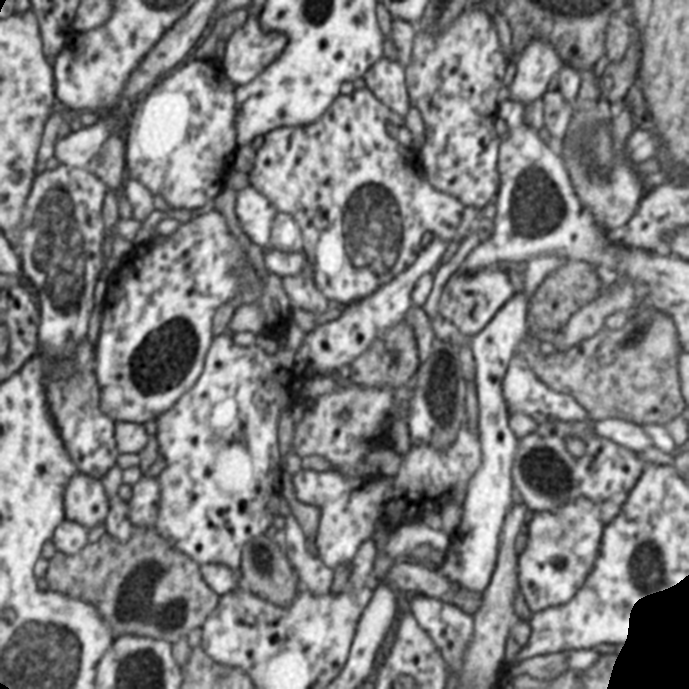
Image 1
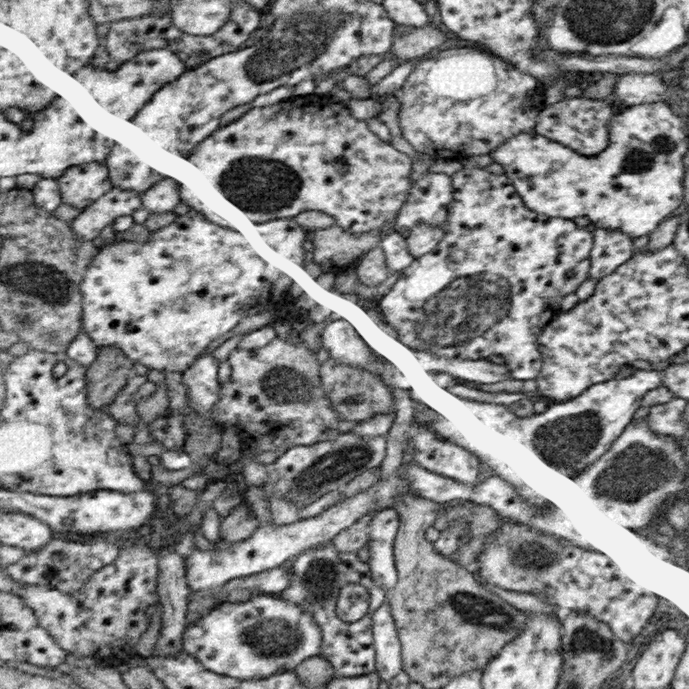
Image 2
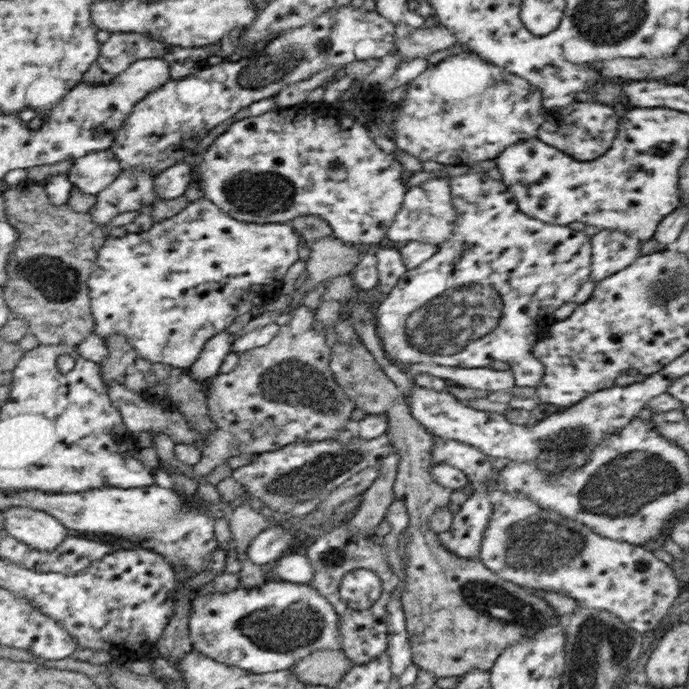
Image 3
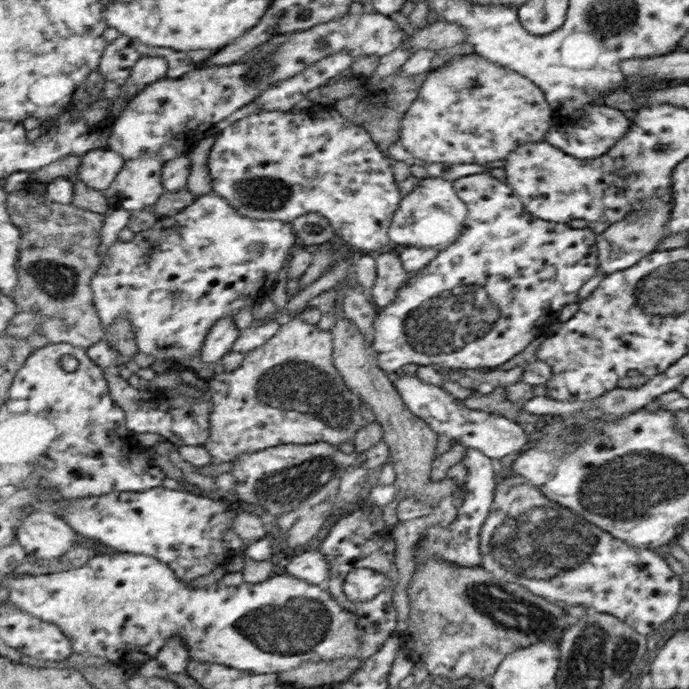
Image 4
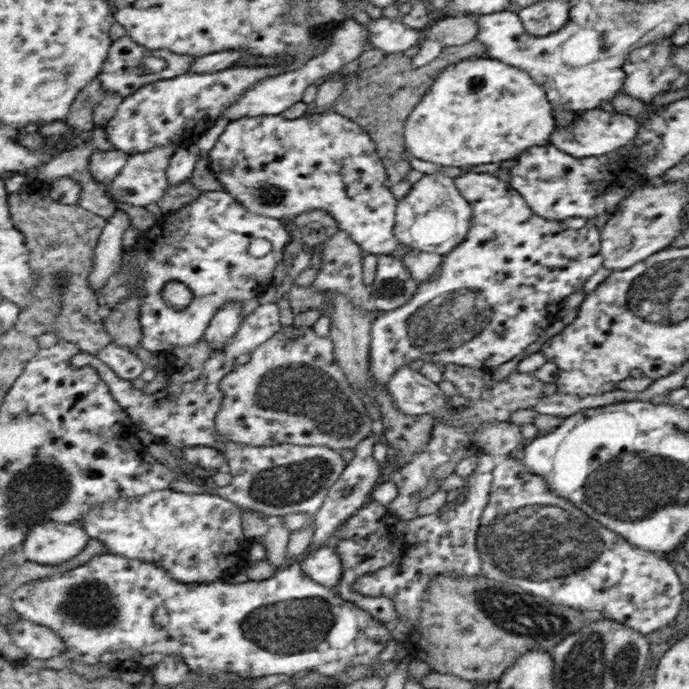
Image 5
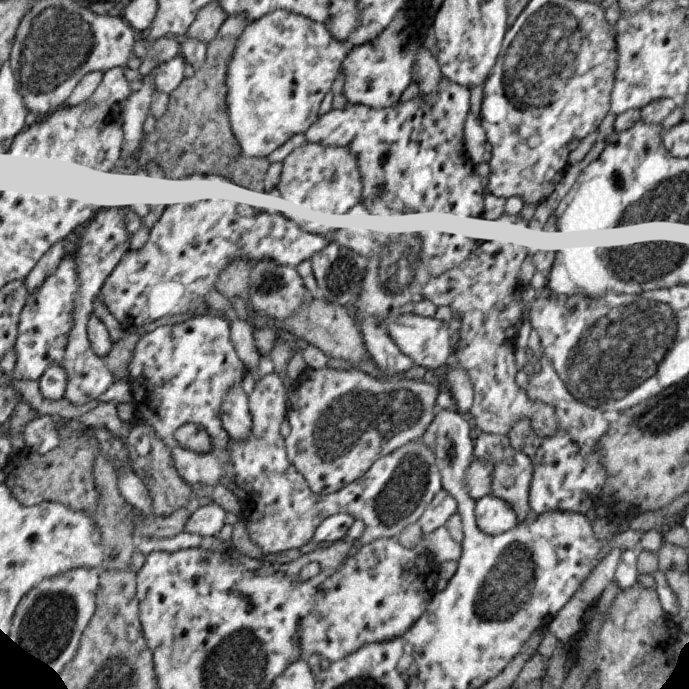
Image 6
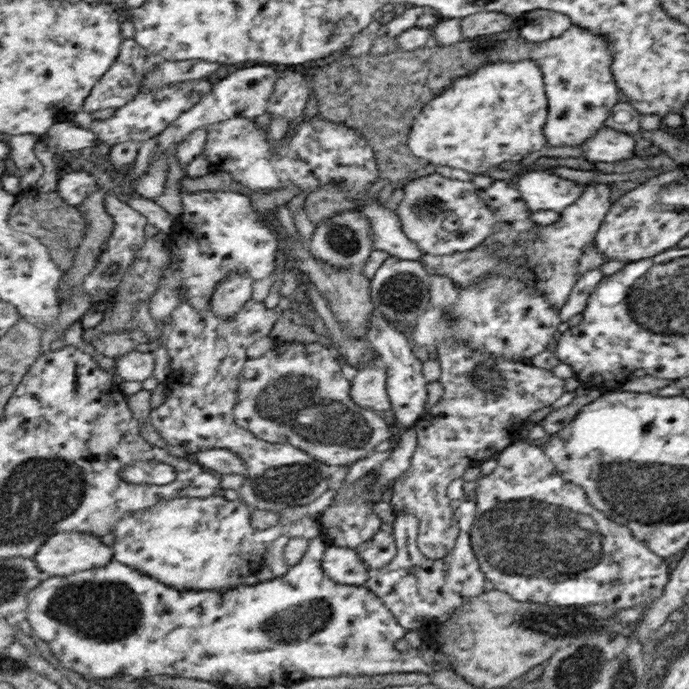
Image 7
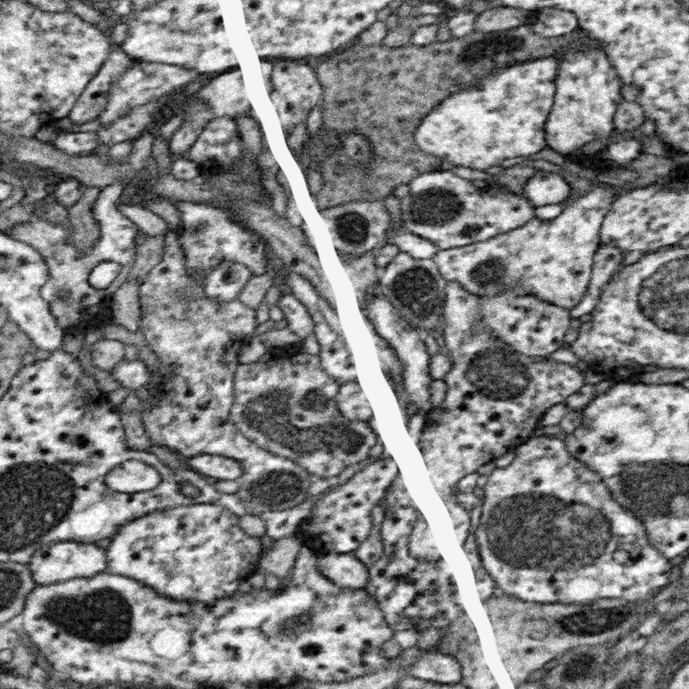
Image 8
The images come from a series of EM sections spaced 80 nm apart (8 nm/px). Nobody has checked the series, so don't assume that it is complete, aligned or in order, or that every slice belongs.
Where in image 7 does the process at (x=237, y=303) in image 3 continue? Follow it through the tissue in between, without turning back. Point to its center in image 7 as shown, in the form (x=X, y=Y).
(x=220, y=233)

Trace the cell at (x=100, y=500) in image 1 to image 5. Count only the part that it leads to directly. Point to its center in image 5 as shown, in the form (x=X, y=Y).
(x=106, y=166)

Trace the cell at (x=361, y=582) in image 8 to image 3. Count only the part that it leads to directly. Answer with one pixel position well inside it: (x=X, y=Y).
(x=297, y=568)

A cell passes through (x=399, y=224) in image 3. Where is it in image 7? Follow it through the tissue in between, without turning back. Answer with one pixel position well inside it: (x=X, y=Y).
(x=441, y=216)

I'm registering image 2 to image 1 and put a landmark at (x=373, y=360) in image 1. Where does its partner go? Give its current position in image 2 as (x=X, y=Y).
(x=340, y=382)

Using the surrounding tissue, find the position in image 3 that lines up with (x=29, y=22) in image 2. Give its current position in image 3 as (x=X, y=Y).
(x=23, y=29)

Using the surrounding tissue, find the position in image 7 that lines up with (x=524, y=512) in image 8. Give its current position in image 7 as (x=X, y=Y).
(x=515, y=516)

